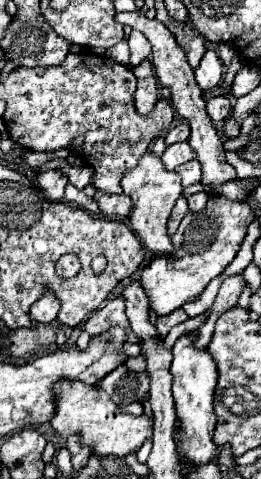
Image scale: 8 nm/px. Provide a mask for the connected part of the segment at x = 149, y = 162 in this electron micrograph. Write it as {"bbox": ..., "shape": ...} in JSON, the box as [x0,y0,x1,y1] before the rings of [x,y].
{"bbox":[122,152,182,256],"shape":[[[146,152],[140,158],[138,166],[134,170],[126,172],[126,176],[122,180],[122,188],[124,188],[124,194],[132,198],[132,212],[128,216],[128,224],[134,230],[134,234],[138,236],[138,240],[144,244],[146,252],[150,252],[154,256],[172,254],[176,248],[174,248],[170,236],[166,234],[166,222],[170,218],[170,212],[172,212],[176,200],[182,194],[180,174],[168,172],[160,158],[156,158],[152,152]]]}

